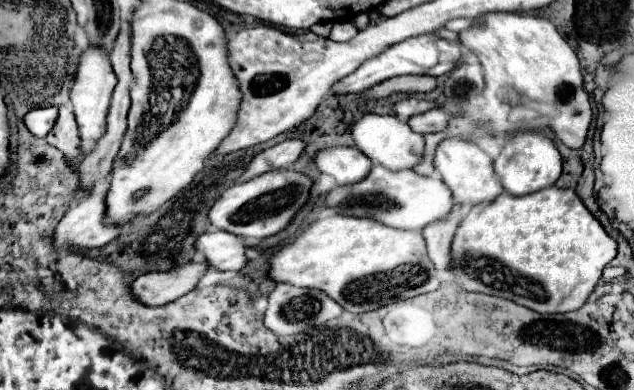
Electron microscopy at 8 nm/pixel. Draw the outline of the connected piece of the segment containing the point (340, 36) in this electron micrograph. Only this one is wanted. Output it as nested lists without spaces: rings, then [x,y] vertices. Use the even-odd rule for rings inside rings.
[[[337,20],[337,22],[333,22],[333,30],[331,30],[329,38],[335,40],[335,42],[347,42],[347,40],[351,40],[357,32],[359,32],[359,30],[357,30],[357,26],[355,26],[353,20]]]

